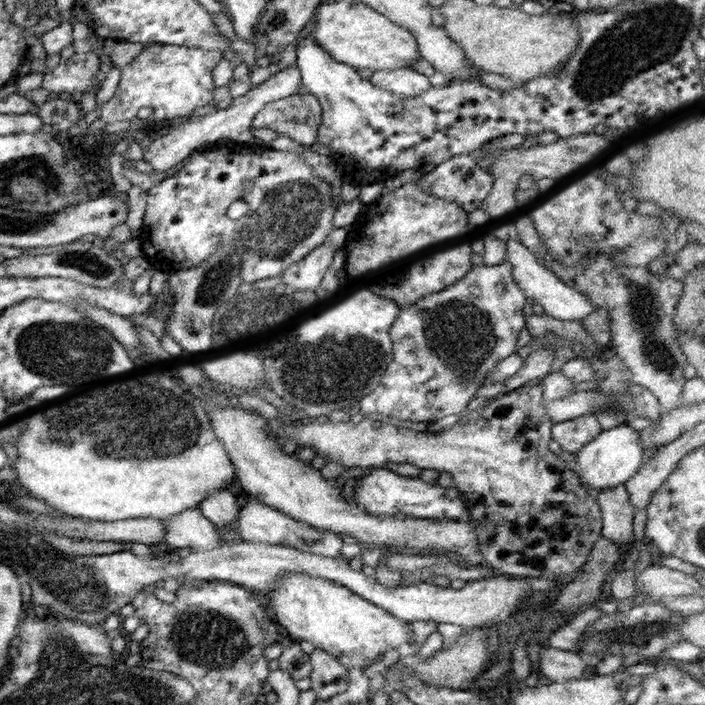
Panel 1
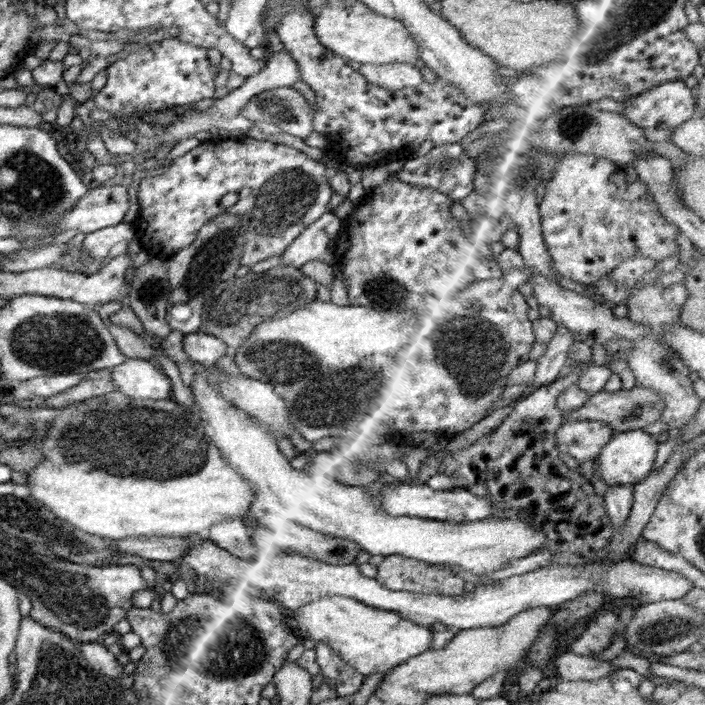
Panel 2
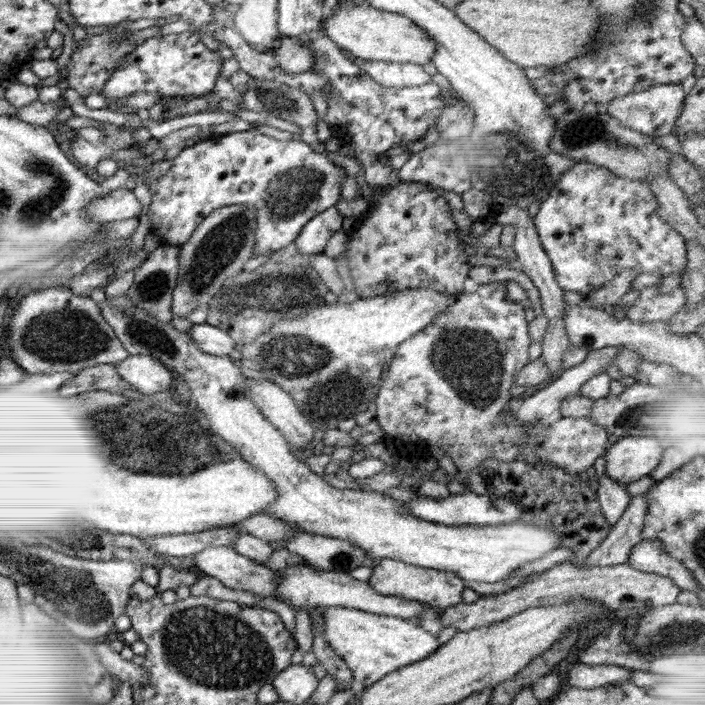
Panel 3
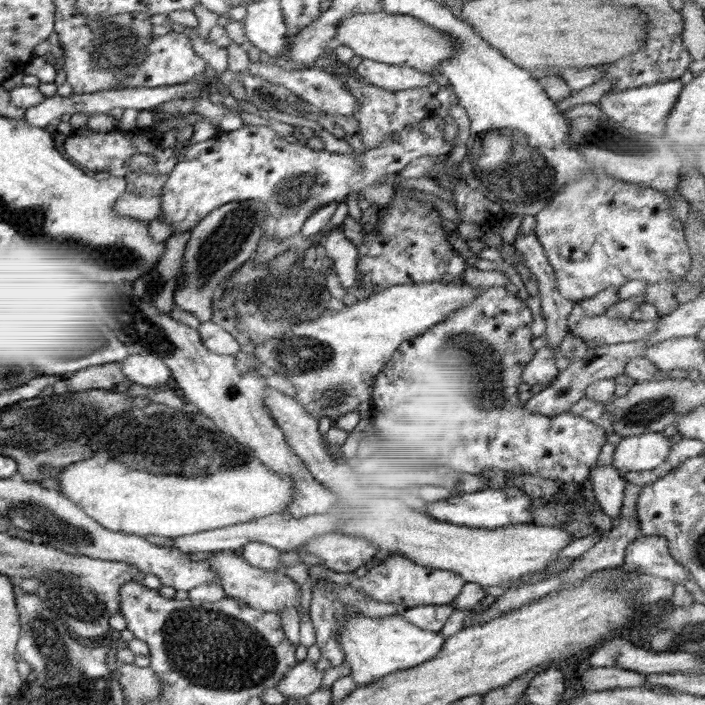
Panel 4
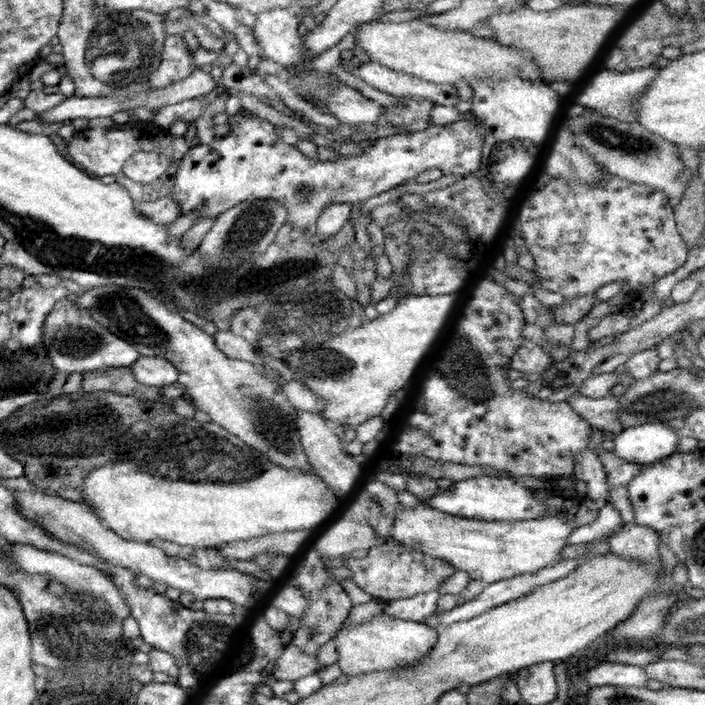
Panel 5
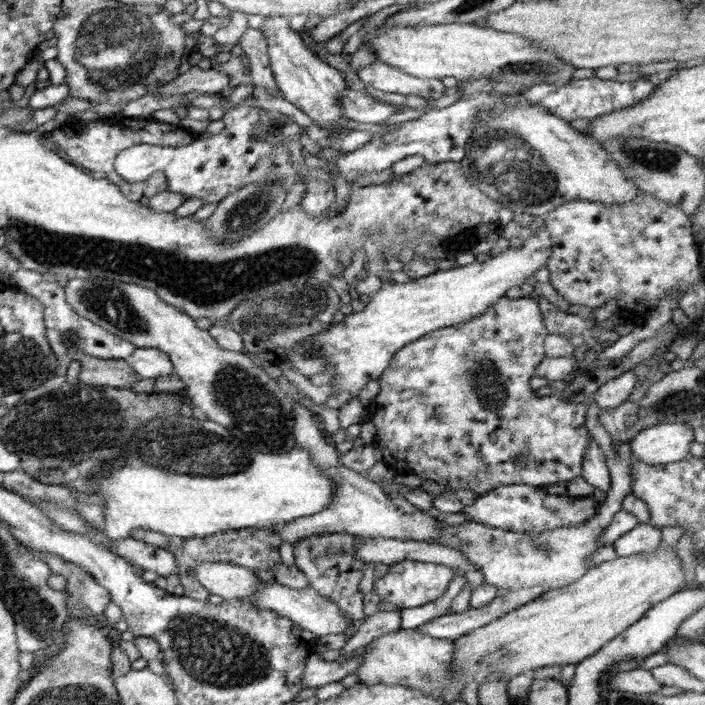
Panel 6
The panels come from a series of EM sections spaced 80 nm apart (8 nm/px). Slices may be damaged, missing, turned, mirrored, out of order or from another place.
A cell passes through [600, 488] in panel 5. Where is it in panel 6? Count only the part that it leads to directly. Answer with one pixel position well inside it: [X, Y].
[595, 471]

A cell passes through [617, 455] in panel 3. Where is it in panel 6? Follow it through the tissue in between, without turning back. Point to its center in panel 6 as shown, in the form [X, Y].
[658, 445]

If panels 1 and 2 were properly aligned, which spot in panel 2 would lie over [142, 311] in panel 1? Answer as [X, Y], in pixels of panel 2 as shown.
[132, 300]

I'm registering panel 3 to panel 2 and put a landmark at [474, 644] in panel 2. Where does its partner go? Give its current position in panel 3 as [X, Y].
[471, 649]

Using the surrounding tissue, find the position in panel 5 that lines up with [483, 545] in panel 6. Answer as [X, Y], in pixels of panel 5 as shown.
[469, 536]

